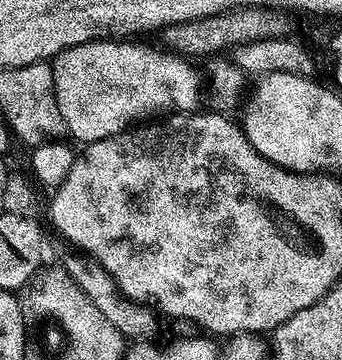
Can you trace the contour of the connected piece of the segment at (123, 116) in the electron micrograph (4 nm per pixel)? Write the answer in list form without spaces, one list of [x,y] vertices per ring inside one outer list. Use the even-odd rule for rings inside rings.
[[[95,39],[93,43],[67,43],[52,52],[47,60],[54,77],[54,89],[58,89],[58,105],[62,105],[62,117],[76,134],[76,143],[83,145],[114,137],[133,125],[151,120],[155,111],[163,113],[192,113],[201,106],[202,79],[196,76],[187,58],[167,53],[162,49],[142,47],[134,41]]]

